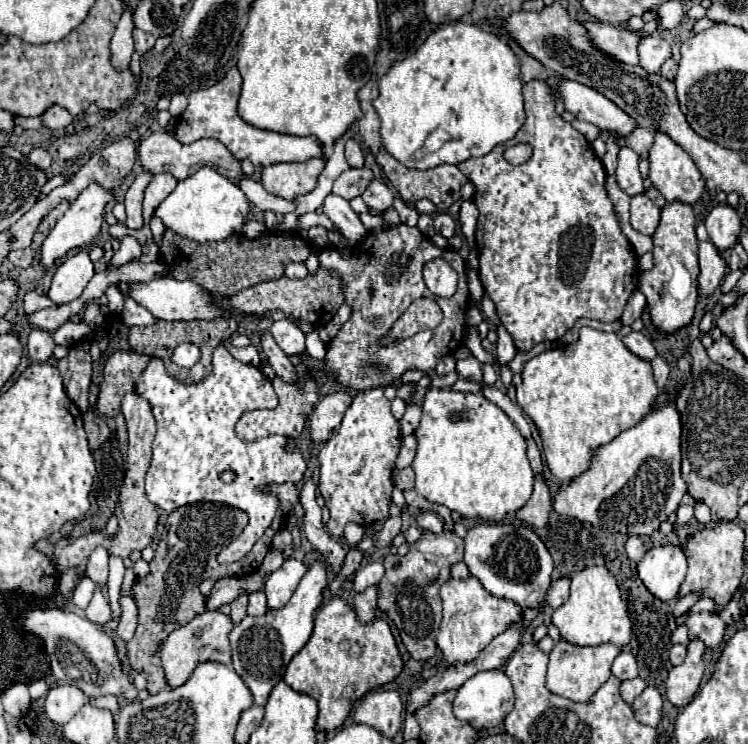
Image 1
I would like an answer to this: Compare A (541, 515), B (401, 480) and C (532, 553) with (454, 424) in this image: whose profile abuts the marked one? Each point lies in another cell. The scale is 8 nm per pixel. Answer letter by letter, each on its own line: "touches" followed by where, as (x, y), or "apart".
A: touches (530, 496)
B: touches (414, 475)
C: touches (487, 521)

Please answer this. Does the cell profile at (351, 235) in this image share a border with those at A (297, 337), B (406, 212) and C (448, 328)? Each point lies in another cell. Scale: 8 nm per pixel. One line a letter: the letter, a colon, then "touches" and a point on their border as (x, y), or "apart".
A: apart
B: apart
C: touches (360, 241)

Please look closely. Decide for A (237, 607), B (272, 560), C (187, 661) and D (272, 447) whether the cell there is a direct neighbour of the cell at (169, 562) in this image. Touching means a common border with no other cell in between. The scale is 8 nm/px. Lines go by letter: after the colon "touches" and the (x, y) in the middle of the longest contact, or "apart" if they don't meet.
A: apart
B: touches (262, 560)
C: touches (164, 642)
D: touches (228, 544)

